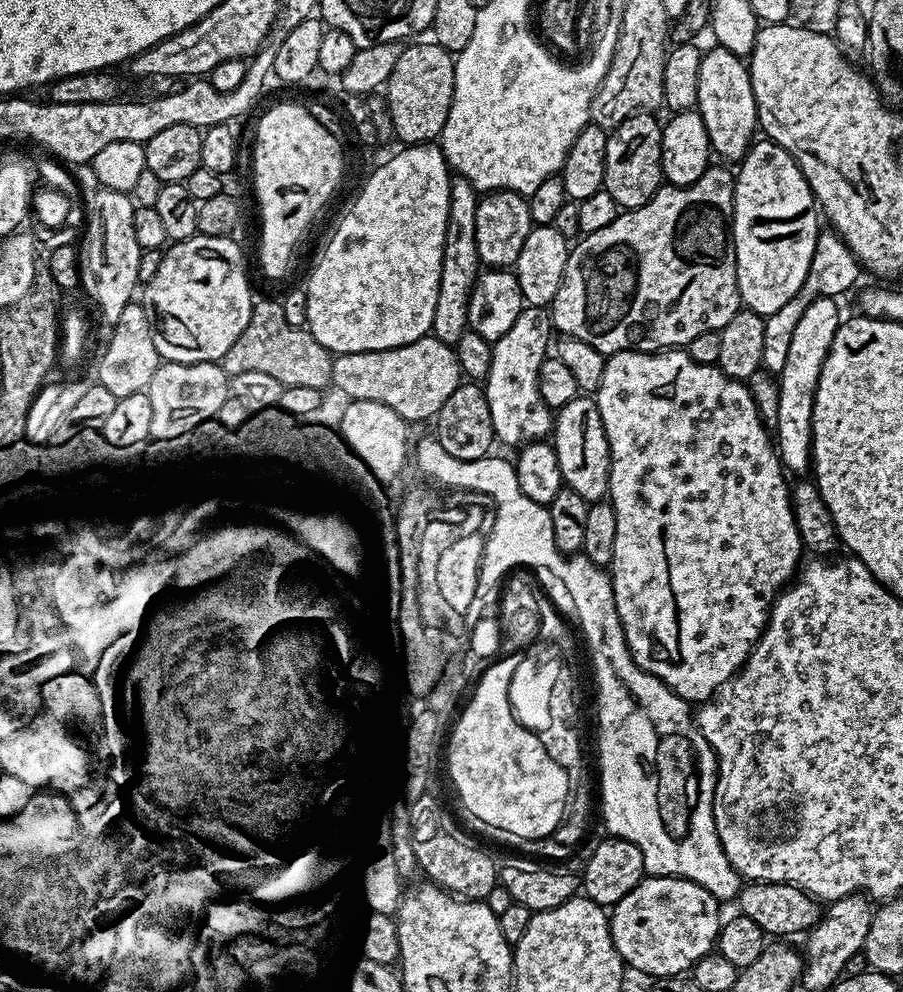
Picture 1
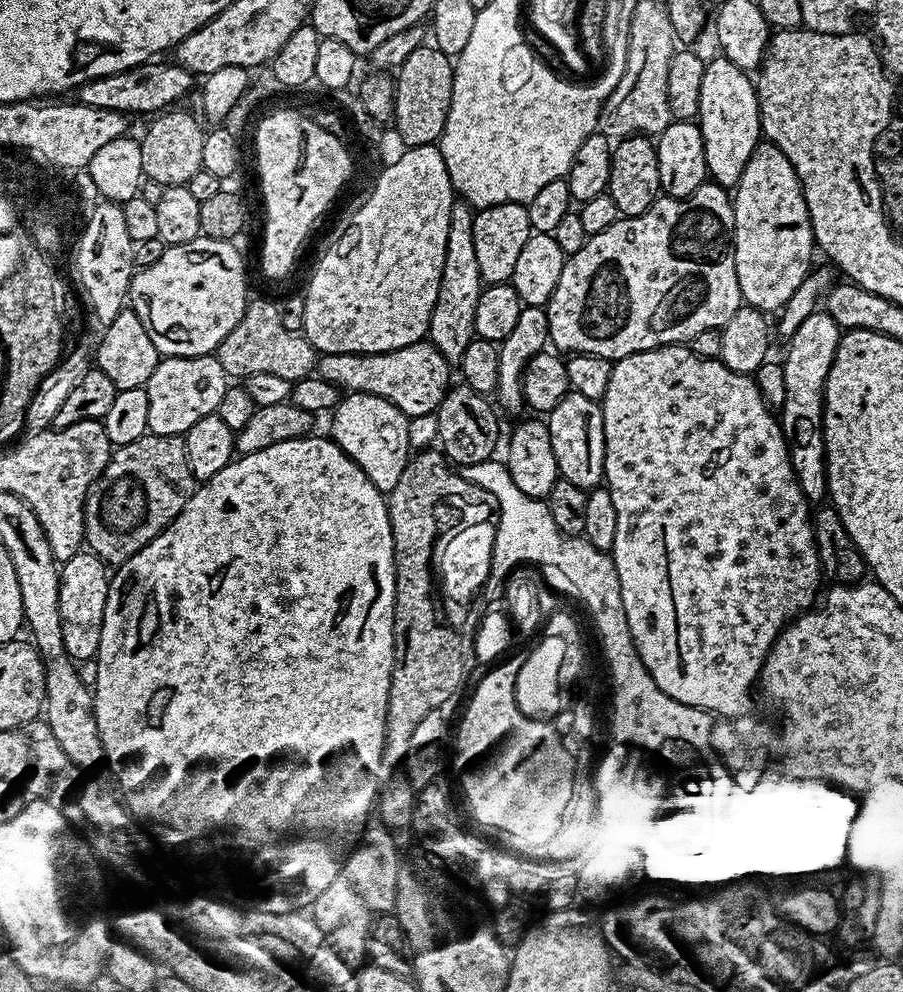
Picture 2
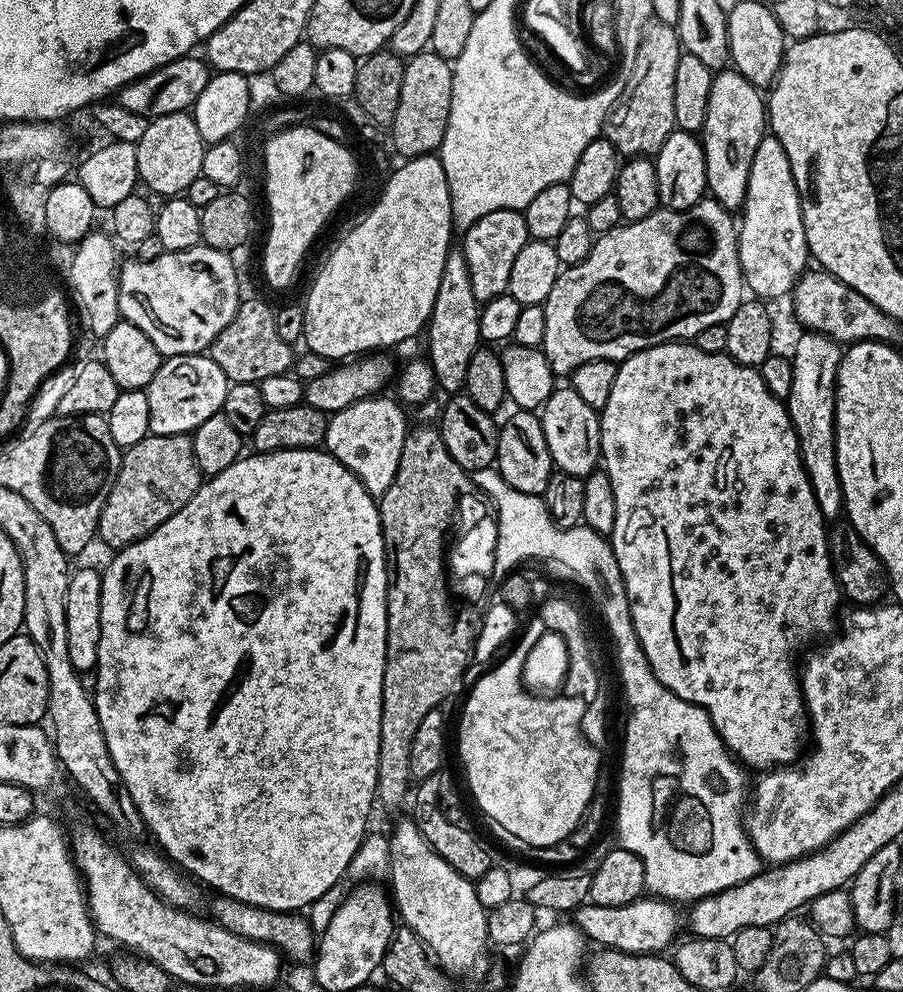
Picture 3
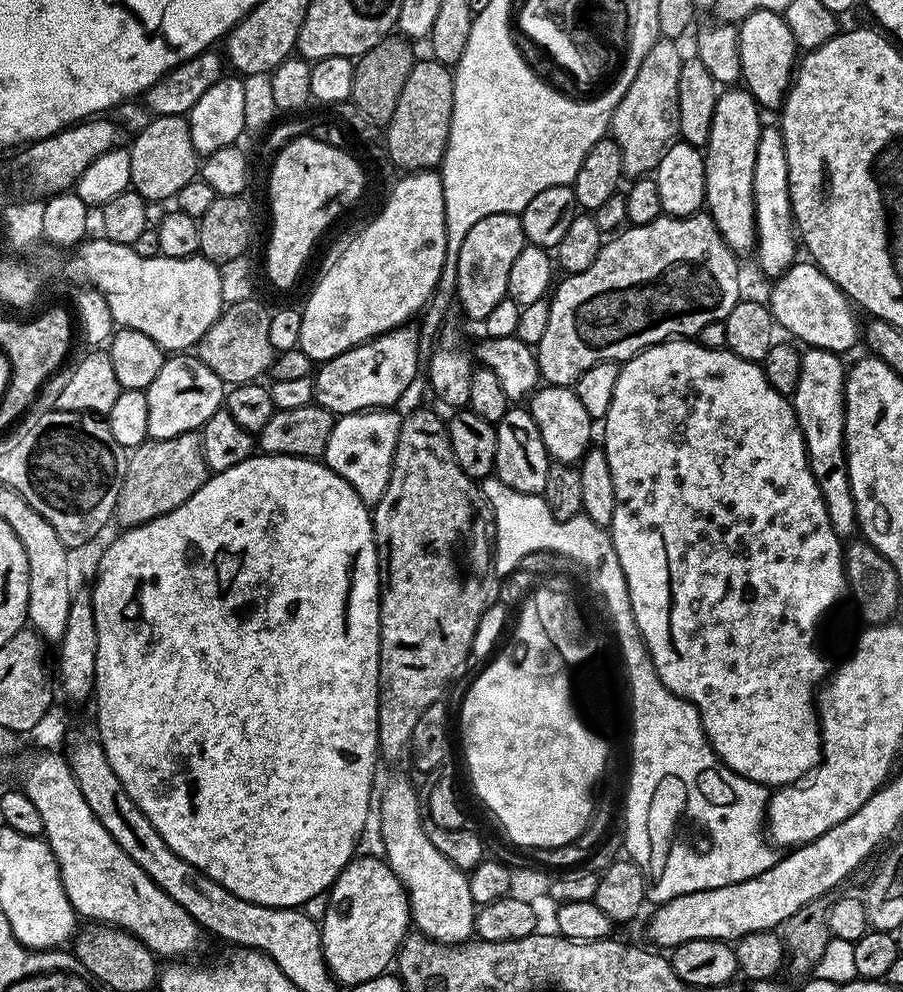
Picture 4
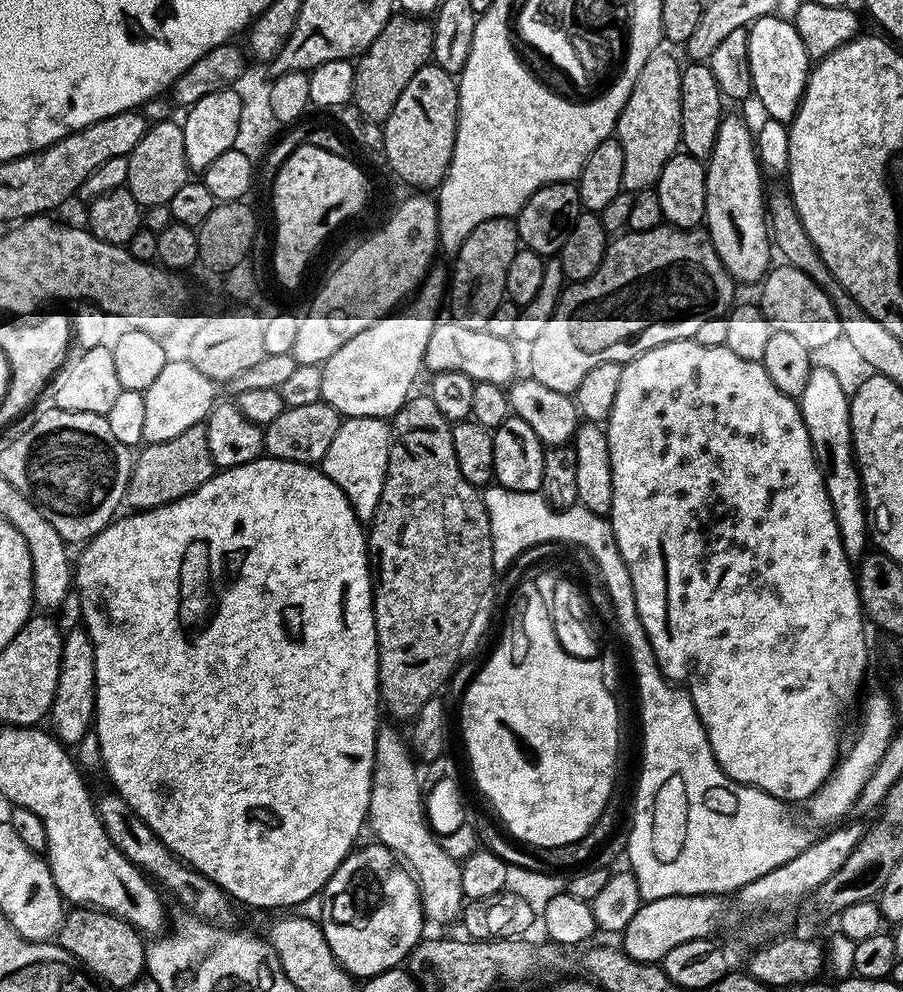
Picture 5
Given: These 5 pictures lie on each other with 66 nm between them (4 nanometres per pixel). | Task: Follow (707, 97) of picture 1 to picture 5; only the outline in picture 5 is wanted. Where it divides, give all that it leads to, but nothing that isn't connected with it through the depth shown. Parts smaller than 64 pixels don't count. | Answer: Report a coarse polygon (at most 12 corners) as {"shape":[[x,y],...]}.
{"shape":[[725,115],[706,162],[708,237],[733,281],[774,249],[753,129]]}

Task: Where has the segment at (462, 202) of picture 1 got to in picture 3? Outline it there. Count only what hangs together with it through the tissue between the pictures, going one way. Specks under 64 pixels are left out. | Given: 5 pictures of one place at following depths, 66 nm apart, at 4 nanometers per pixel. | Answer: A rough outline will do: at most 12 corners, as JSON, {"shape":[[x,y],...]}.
{"shape":[[448,249],[426,325],[444,394],[465,391],[481,301],[464,249]]}

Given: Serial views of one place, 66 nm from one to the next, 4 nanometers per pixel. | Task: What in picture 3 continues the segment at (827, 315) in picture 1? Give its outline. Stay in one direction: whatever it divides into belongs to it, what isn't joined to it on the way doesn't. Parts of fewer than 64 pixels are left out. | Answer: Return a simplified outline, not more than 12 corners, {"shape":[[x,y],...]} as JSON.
{"shape":[[805,331],[786,407],[825,521],[844,511],[836,465],[842,348]]}

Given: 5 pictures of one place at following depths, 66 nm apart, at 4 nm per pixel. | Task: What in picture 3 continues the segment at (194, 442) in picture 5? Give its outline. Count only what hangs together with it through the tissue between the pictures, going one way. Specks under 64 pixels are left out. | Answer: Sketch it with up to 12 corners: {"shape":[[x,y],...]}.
{"shape":[[192,437],[123,449],[100,515],[112,550],[149,536],[200,488]]}

